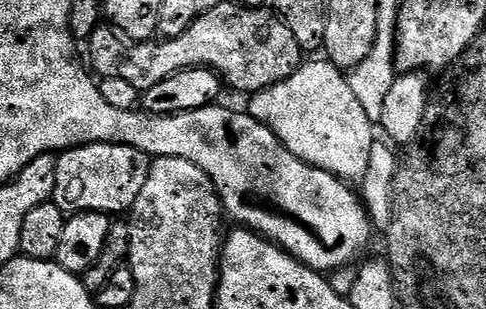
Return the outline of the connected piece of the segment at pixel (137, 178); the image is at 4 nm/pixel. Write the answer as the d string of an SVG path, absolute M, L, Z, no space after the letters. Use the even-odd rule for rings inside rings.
M93 143L92 145L78 145L75 149L64 149L58 154L58 158L57 183L53 200L55 205L61 207L61 211L68 215L77 213L126 214L141 195L141 187L145 187L145 179L149 179L152 162L152 158L146 153L137 151L133 147L109 143Z

